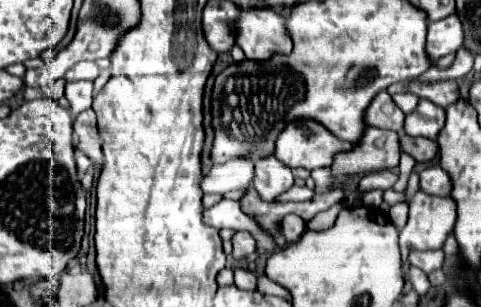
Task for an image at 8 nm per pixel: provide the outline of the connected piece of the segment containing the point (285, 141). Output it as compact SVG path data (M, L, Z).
M297 119L297 121L287 123L287 129L283 129L279 133L279 139L275 141L275 157L279 161L289 165L291 169L305 167L309 171L319 169L319 167L329 167L337 153L347 153L351 149L353 149L353 143L341 141L331 131L325 131L321 123L315 123L311 119Z

